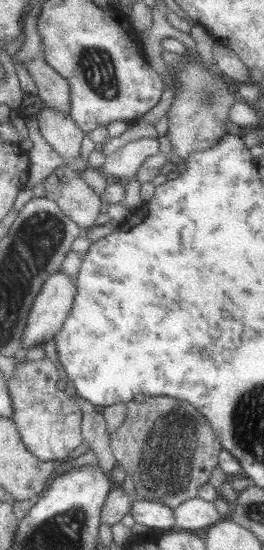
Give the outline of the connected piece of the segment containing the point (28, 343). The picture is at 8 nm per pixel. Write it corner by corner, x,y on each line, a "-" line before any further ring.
63,269
52,274
33,305
25,333
25,351
53,340
71,315
79,287

